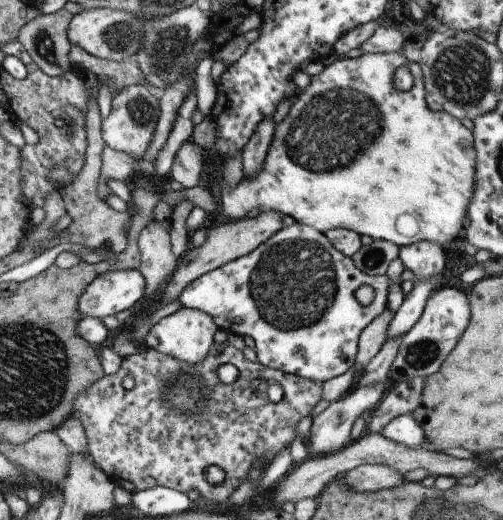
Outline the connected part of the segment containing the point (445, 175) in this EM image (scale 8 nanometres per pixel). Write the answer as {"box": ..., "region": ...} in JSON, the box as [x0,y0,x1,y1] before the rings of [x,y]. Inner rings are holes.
{"box":[209,52,475,250],"region":[[[398,52],[360,54],[354,58],[340,58],[330,65],[311,75],[306,88],[299,91],[291,102],[288,113],[275,126],[270,144],[268,145],[261,169],[253,177],[242,177],[233,187],[221,186],[220,205],[215,212],[216,218],[209,223],[216,222],[218,215],[232,222],[244,218],[252,208],[256,210],[272,211],[280,216],[290,216],[296,223],[302,223],[323,233],[333,228],[350,228],[356,234],[366,234],[372,239],[393,242],[398,248],[416,241],[427,240],[438,243],[443,249],[448,250],[450,243],[454,242],[460,234],[462,220],[467,213],[467,206],[473,193],[475,152],[473,149],[473,136],[471,130],[466,129],[460,121],[449,115],[446,111],[432,111],[425,103],[423,95],[423,78],[421,68],[407,60]],[[406,65],[413,83],[409,90],[398,91],[392,83],[392,75],[398,66]]]}

